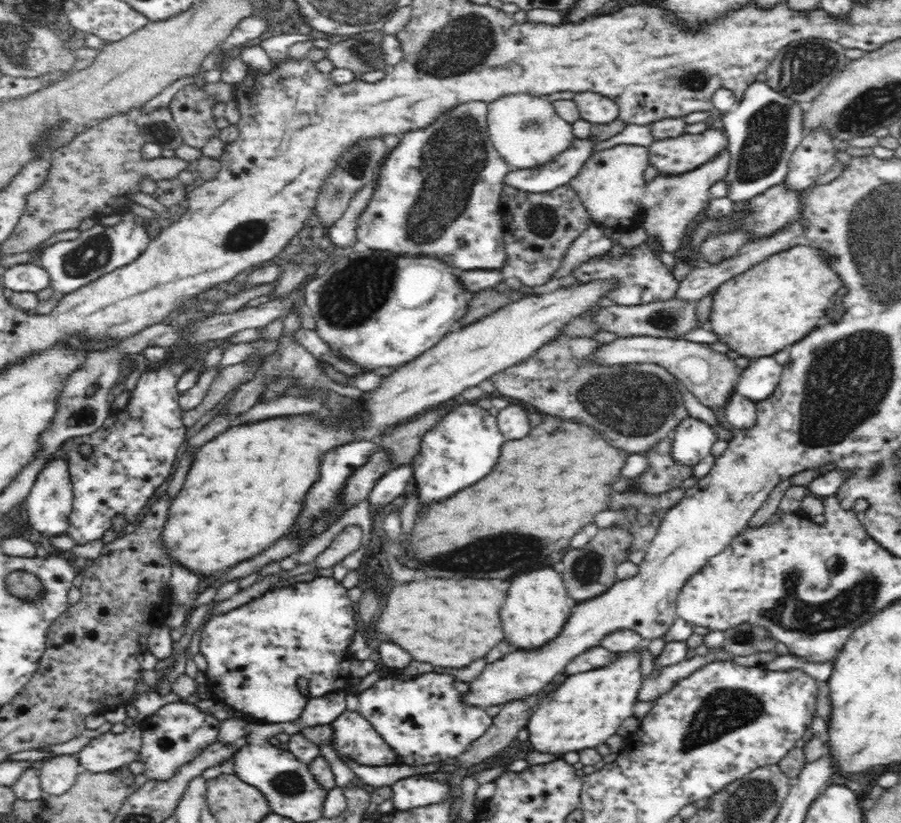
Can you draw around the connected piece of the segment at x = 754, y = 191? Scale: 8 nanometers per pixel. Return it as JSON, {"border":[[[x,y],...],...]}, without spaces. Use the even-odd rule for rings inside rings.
{"border":[[[754,81],[746,88],[739,105],[722,116],[730,153],[726,178],[730,180],[733,202],[748,201],[765,190],[784,183],[792,152],[806,135],[805,104],[782,96],[766,81]]]}

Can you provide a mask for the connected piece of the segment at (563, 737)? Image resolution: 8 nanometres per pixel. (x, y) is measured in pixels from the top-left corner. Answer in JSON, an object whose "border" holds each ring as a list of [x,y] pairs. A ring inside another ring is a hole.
{"border":[[[640,646],[618,653],[614,662],[602,668],[576,673],[557,681],[532,710],[526,726],[533,750],[562,758],[568,752],[595,748],[616,735],[622,721],[633,716],[634,703],[643,681],[639,649]]]}

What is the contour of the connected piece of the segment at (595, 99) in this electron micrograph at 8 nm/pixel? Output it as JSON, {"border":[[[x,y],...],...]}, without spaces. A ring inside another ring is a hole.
{"border":[[[576,93],[573,101],[577,104],[580,119],[594,124],[609,124],[620,118],[617,104],[596,93]]]}

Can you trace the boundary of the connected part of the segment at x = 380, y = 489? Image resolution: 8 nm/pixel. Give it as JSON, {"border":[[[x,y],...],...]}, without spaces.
{"border":[[[412,463],[397,466],[384,474],[375,484],[368,498],[372,517],[382,507],[392,502],[396,496],[404,496],[404,492],[407,493],[413,486],[414,479],[415,474]]]}

